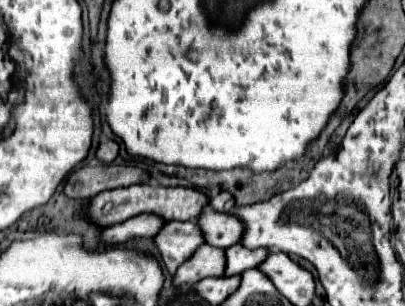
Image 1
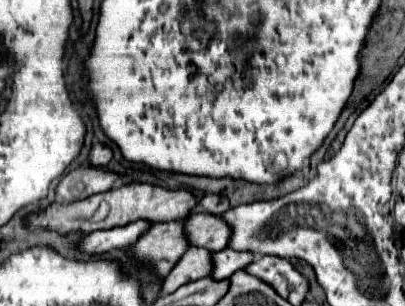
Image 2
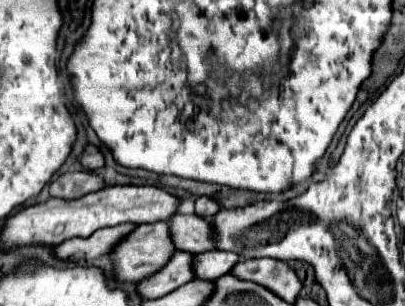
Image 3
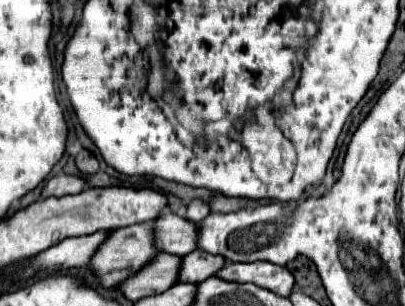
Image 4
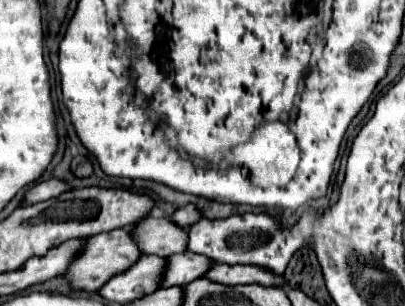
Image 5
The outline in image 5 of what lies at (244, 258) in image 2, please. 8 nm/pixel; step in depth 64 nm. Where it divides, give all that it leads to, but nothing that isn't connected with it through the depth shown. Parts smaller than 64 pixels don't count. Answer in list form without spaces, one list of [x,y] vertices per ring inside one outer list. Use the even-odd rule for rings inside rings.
[[[180,254],[180,256],[172,256],[168,258],[168,270],[164,276],[164,286],[182,286],[182,284],[190,284],[196,278],[202,278],[216,262],[208,256],[200,256],[200,254]]]

